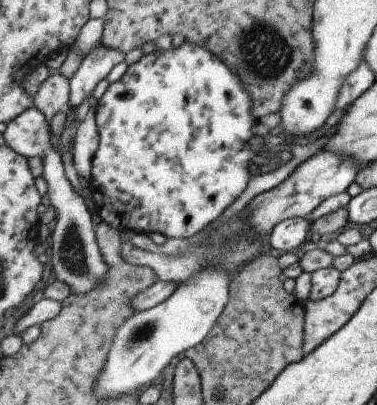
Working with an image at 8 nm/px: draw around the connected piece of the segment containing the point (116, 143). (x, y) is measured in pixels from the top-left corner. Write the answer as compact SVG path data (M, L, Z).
M187 40L182 46L172 46L166 52L153 51L150 54L144 54L138 62L129 66L128 71L120 80L111 84L97 108L97 121L102 132L102 144L94 159L93 180L90 186L96 206L95 211L101 216L103 222L108 222L110 226L114 226L121 233L132 230L146 235L160 232L168 238L192 238L194 234L198 234L208 224L214 222L248 186L250 177L248 168L253 162L260 161L252 151L254 142L246 144L248 138L252 136L254 118L256 118L256 122L260 122L256 116L250 114L250 96L242 88L240 78L214 52L210 52L202 46L196 46Z

